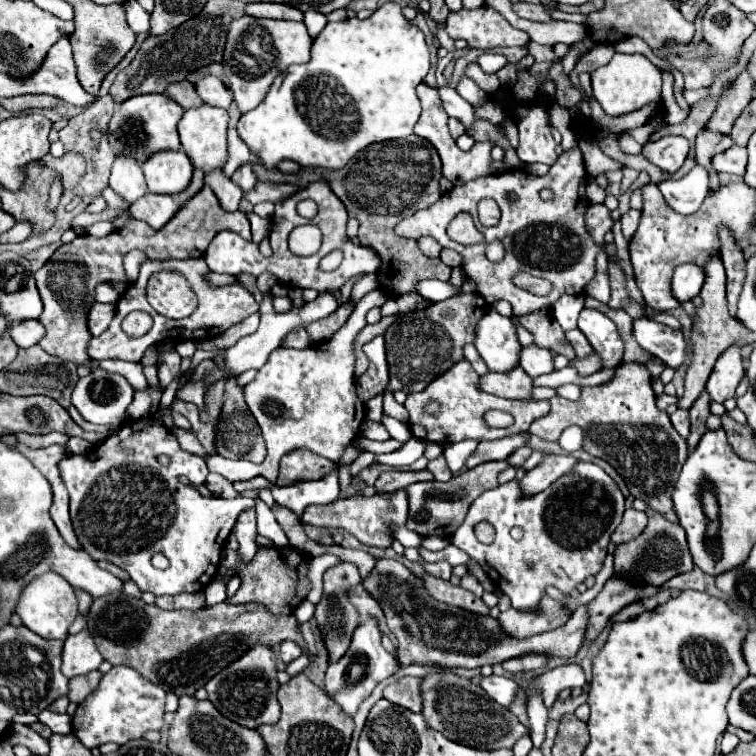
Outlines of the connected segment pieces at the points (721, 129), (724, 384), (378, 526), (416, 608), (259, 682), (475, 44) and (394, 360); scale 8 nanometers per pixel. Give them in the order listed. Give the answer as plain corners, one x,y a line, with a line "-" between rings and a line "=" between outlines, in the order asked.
745,69
735,83
731,83
725,93
719,99
719,107
715,111
715,115
711,117
709,131
721,133
721,135
729,135
731,127
735,123
735,119
739,117
739,113
747,107
747,103
753,99
753,79
749,75
749,71
=
731,347
727,349
715,363
715,369
707,381
707,391
713,401
723,403
725,399
735,397
735,389
741,383
745,375
743,359
741,359
741,349
=
397,491
395,495
373,495
373,497
355,495
355,497
347,497
347,499
337,499
329,505
309,505
305,509
301,521
315,525
315,527
345,529
345,531
353,533
365,545
389,547
393,541
389,523
405,525
405,521
407,521
407,495
405,495
405,491
=
379,559
371,575
363,581
363,585
383,607
387,625
399,641
397,655
403,667
411,663
421,663
445,669
455,667
473,669
503,663
507,659
515,659
515,655
529,655
531,651
545,651
545,655
551,657
571,659
583,645
587,625
585,605
579,605
573,617
567,621
567,625
555,631
531,635
527,639
513,639
511,635
507,635
507,631
503,631
503,627
499,627
499,619
491,615
471,613
431,599
423,581
395,559
=
253,647
249,649
241,659
225,667
221,673
217,673
207,685
209,701
217,707
219,713
223,713
227,719
257,729
259,725
271,725
279,721
281,707
277,701
277,669
275,669
275,653
269,647
=
491,7
451,11
449,17
447,17
445,27
447,27
447,33
449,33
451,39
463,39
473,49
495,49
495,47
505,47
505,45
509,45
509,47
519,45
521,47
521,45
529,43
529,37
523,31
511,27
507,23
507,19
501,13
497,13
495,9
491,9
=
457,295
441,303
433,303
427,309
419,309
413,313
403,313
395,319
395,323
387,329
385,349
391,381
387,391
405,391
417,393
423,391
435,377
453,367
459,359
463,359
463,347
473,343
475,325
487,313
489,305
481,295

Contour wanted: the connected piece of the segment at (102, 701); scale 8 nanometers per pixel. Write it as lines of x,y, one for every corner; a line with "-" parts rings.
113,667
103,675
97,689
83,703
79,703
71,721
73,733
87,749
99,747
109,741
123,745
131,739
139,739
149,729
161,729
165,715
163,707
165,691
161,687
153,685
133,667

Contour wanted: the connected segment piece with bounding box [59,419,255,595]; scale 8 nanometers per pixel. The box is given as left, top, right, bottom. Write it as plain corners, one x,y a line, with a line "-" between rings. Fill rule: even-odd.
143,419
139,421
125,421
129,425
121,427
115,435
111,435
109,439
105,439
101,445
95,447
95,451
91,449
89,453
85,455
73,455
73,457
67,457
59,463
59,469
61,469
61,475
63,475
63,481
69,489
69,497
71,497
71,521
73,521
73,529
75,529
75,535
81,543
81,547
95,559
95,561
109,561
121,569
125,569
129,573
129,577
139,585
141,591
151,591
155,595
177,595
177,593
197,593
197,591
203,591
213,575
217,573
217,567
219,567
219,561
221,561
221,553
225,549
225,543
227,543
227,537
229,533
233,531
235,523
237,523
237,517
247,511
247,509
253,509
255,507
255,499
247,499
247,497
235,497
235,499
219,499
219,497
213,497
209,493
205,493
201,487
193,487
193,485
185,485
185,469
183,465
187,463
187,457
197,457
193,453
187,453
179,447
175,435
167,429
167,427
149,427
145,425
-
159,455
167,455
169,457
169,465
161,465
157,461
-
155,553
163,553
167,559
169,559
169,567
165,571
159,571
151,565
151,557

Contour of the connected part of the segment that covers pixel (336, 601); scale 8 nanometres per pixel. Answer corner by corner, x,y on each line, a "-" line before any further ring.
343,561
343,563
327,569
323,581
325,581
325,595
323,595
323,599
319,601
319,605
315,609
315,619
317,619
317,623
323,631
323,639
325,639
325,645
329,649
329,661
335,663
347,651
347,647
351,643
351,635
353,635
355,627
359,625
359,615
357,615
355,607
349,603
349,599
345,597
345,591
359,585
361,577
359,577
359,571
353,563

